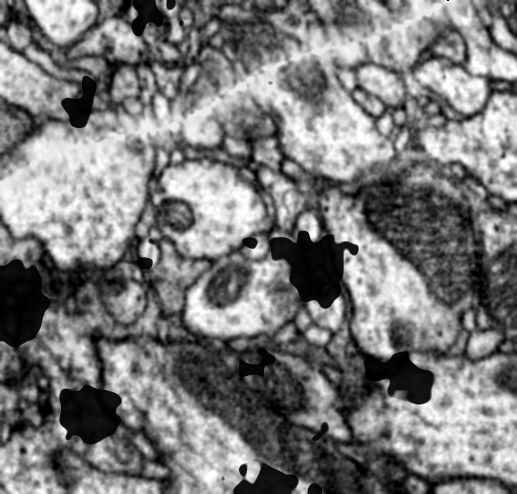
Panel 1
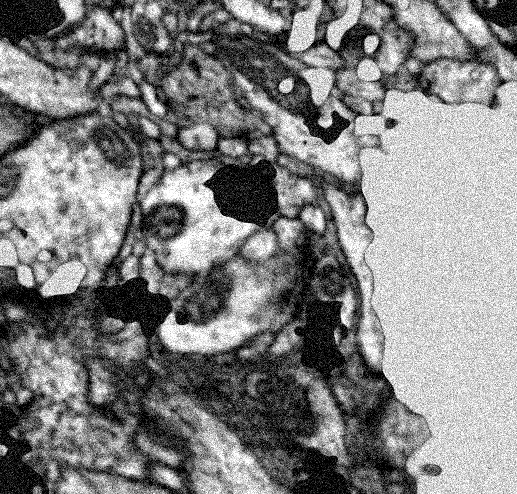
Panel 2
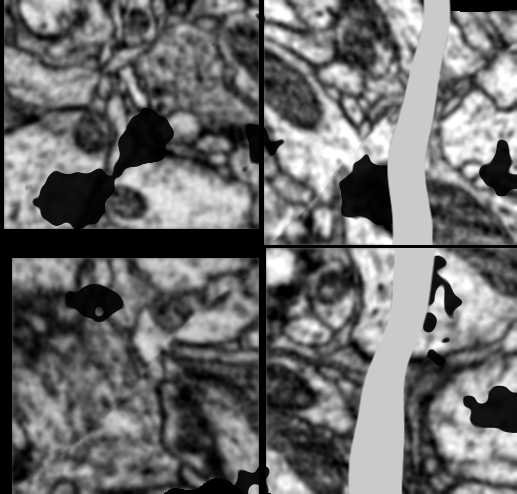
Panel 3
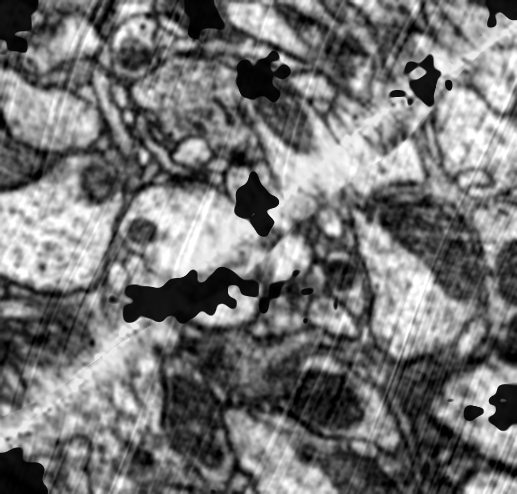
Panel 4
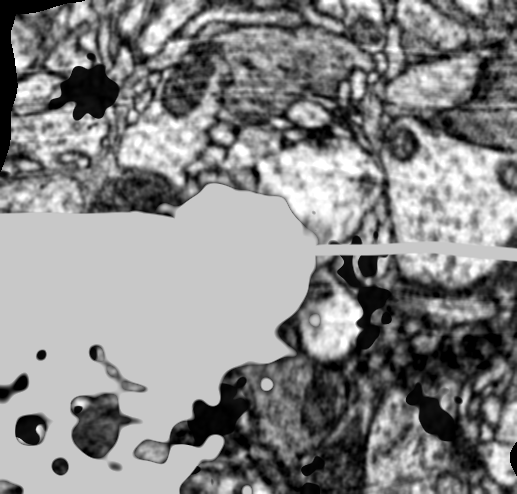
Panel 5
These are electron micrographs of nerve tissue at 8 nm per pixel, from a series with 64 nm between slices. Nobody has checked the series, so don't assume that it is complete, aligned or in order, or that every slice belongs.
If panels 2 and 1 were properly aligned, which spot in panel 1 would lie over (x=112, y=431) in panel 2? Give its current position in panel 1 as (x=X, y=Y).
(x=124, y=431)

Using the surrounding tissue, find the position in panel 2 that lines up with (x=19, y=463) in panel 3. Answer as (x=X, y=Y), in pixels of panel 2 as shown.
(x=21, y=410)

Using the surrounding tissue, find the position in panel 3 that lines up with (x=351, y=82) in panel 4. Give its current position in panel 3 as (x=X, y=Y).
(x=369, y=73)

